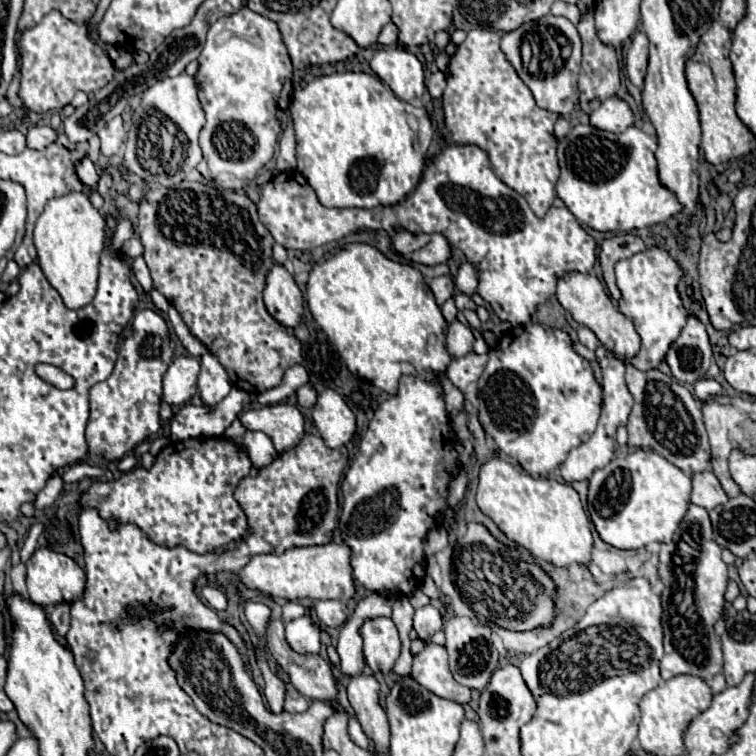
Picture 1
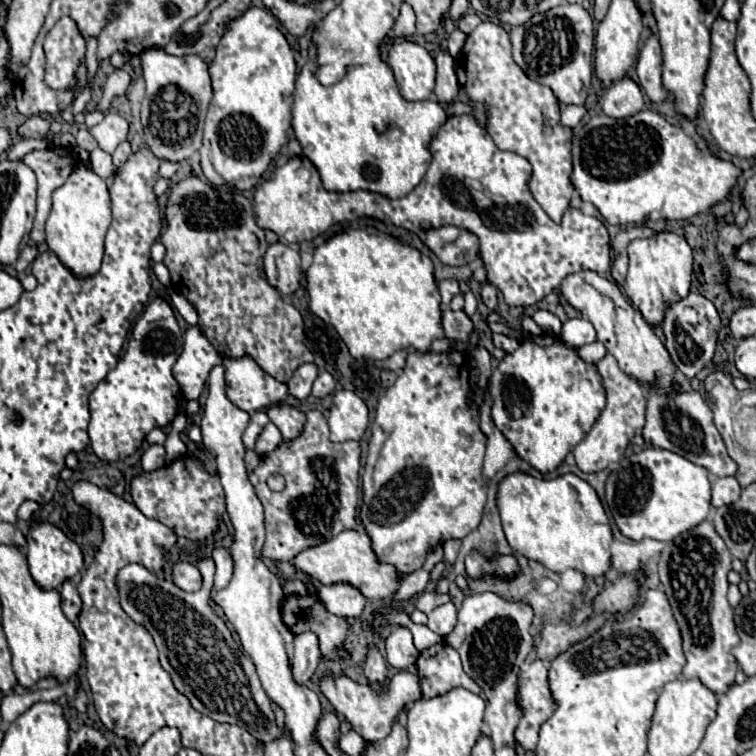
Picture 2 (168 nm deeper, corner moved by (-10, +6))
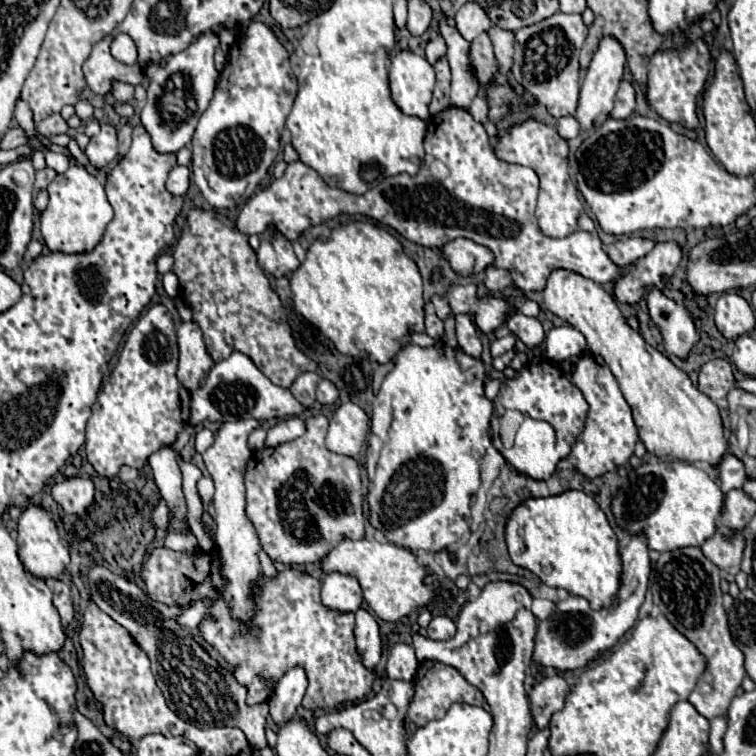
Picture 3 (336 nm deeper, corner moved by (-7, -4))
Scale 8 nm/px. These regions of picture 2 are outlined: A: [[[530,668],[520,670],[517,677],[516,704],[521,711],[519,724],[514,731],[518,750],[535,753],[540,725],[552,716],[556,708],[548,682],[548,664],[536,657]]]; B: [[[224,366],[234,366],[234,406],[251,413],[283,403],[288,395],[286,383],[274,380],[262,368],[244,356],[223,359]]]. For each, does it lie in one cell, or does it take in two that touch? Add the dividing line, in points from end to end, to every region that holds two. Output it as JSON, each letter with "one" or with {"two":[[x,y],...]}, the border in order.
{"A":"one","B":"one"}

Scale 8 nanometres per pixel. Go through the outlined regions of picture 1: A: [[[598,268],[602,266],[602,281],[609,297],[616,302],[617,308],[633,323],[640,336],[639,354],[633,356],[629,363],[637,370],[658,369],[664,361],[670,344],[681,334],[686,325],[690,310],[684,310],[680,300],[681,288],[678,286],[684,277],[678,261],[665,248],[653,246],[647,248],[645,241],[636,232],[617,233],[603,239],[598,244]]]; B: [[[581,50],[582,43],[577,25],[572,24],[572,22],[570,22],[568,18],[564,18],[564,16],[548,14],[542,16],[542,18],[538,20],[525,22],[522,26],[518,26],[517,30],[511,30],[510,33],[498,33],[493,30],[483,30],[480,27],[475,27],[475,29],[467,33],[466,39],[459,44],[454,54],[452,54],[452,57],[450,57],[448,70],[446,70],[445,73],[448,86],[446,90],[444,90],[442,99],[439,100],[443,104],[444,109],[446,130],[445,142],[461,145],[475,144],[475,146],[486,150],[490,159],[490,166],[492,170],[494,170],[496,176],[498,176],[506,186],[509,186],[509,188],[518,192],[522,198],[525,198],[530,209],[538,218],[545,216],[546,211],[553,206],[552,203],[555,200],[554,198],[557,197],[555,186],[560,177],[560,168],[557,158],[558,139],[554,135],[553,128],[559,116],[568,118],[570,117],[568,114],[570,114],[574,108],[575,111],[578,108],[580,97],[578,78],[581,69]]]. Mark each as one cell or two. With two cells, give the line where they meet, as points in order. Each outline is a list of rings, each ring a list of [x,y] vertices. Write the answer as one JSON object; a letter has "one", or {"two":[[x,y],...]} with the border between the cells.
{"A":{"two":[[647,248],[624,257],[613,266],[616,284],[620,292],[616,302]]},"B":{"two":[[501,33],[499,47],[505,59],[529,89],[534,100],[541,107],[559,115]]}}

